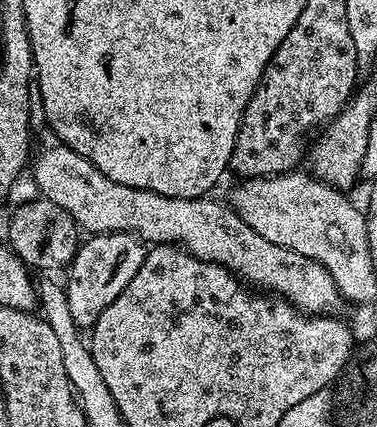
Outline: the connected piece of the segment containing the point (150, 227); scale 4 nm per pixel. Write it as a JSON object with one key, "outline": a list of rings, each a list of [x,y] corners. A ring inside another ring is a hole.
{"outline":[[[55,143],[38,157],[39,154],[34,158],[33,169],[35,165],[35,185],[43,192],[40,194],[57,203],[57,207],[65,207],[84,234],[134,233],[140,241],[151,245],[177,245],[197,259],[225,267],[256,290],[282,297],[308,315],[335,315],[339,308],[344,308],[337,283],[321,263],[269,243],[269,239],[257,235],[249,223],[240,219],[230,204],[211,201],[210,196],[177,199],[113,183],[85,155],[77,155],[77,151],[62,143]]]}

